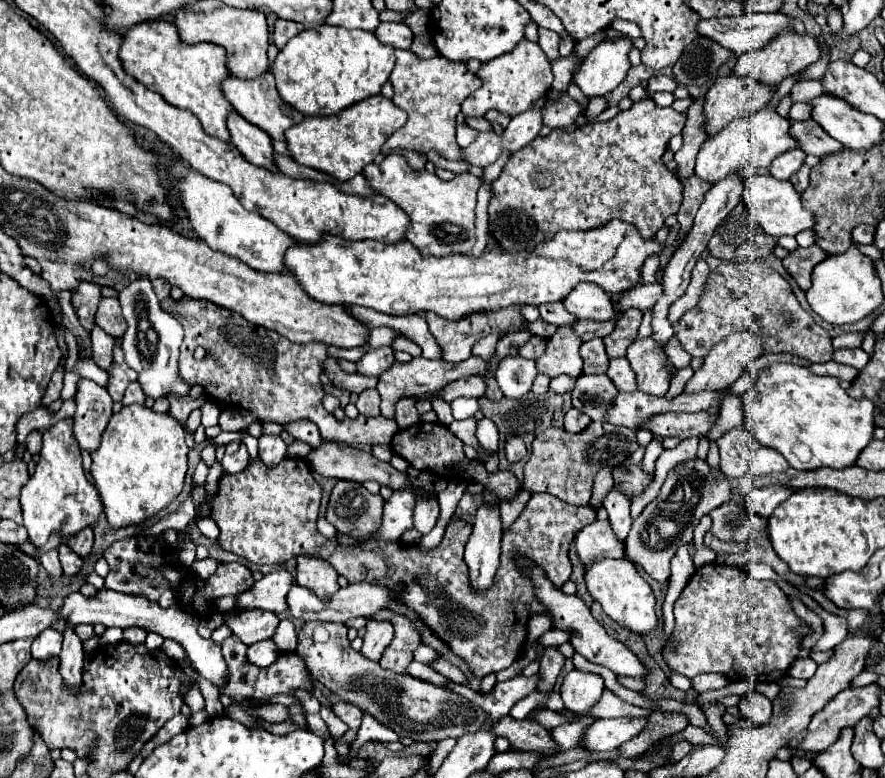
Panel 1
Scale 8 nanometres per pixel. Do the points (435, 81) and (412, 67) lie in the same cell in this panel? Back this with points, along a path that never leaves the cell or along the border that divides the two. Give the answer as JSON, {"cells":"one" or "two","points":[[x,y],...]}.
{"cells":"one","points":[[426,74]]}

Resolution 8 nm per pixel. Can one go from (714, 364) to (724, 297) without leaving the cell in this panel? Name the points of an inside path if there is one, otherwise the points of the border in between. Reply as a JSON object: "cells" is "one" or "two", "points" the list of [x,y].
{"cells":"two","points":[[704,358],[717,343],[724,341],[724,338],[744,330],[751,331],[751,333],[756,333],[759,336],[762,342],[762,354]]}

